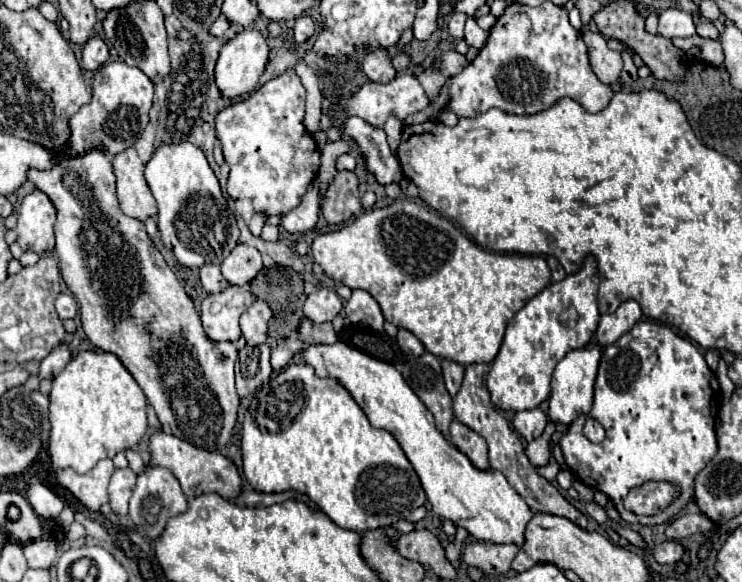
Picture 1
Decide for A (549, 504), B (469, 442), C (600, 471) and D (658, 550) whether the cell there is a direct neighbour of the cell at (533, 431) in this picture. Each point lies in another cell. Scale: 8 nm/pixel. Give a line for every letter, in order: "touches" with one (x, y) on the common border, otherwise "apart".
A: touches (516, 431)
B: apart
C: apart
D: apart

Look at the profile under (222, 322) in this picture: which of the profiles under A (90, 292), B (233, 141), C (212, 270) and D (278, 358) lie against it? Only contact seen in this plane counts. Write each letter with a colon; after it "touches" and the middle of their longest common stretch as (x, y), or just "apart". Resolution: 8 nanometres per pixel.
A: touches (205, 331)
B: apart
C: touches (219, 291)
D: apart

